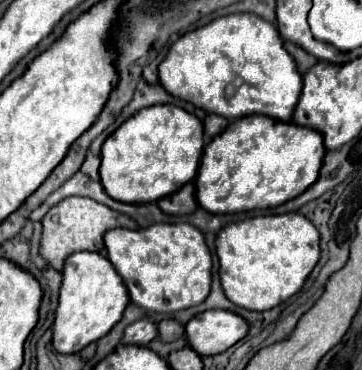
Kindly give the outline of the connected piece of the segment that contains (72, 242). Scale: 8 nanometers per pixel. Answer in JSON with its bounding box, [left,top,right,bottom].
[40,198,138,270]

